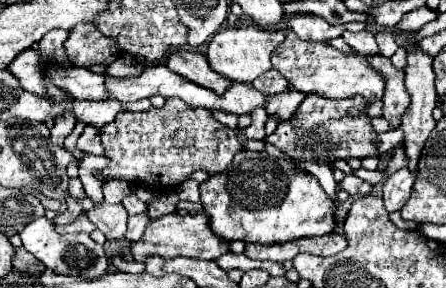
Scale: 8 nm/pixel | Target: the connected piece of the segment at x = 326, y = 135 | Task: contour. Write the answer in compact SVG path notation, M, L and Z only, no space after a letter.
M307 93L295 115L287 121L281 121L277 131L271 133L265 141L293 159L301 157L301 145L339 145L339 149L343 149L345 159L379 157L377 131L371 125L371 117L367 115L367 103L361 97L327 99L315 93Z

